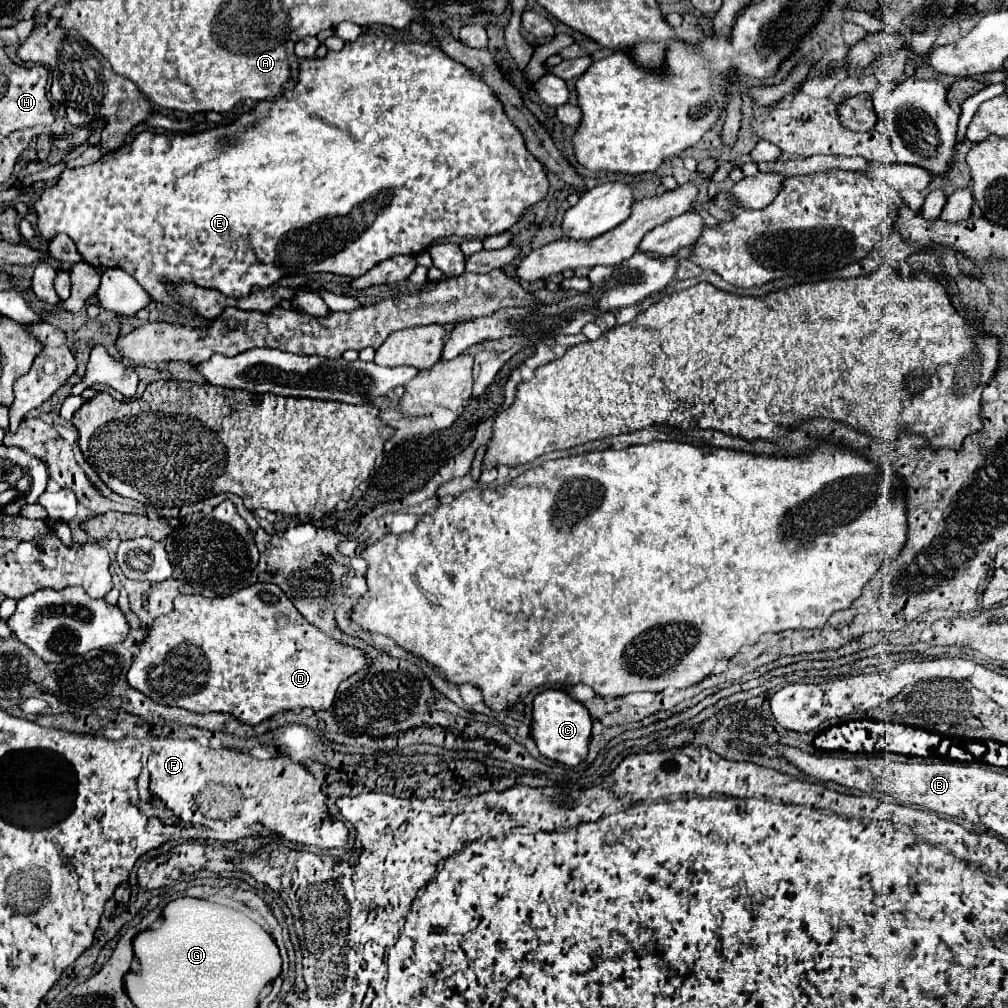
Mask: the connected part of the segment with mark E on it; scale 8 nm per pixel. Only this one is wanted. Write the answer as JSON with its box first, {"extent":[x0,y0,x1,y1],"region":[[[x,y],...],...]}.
{"extent":[35,33,549,315],"region":[[[361,33],[353,43],[345,43],[341,51],[329,51],[325,59],[307,59],[301,63],[299,81],[293,93],[283,93],[275,101],[259,101],[255,109],[243,113],[237,121],[227,127],[215,127],[203,133],[139,133],[129,145],[123,145],[111,153],[105,153],[97,163],[77,169],[65,169],[57,181],[57,185],[43,191],[41,199],[35,203],[35,211],[39,215],[37,229],[43,239],[51,241],[59,233],[67,233],[81,257],[105,271],[119,267],[133,275],[139,285],[151,295],[153,301],[165,303],[183,315],[191,315],[191,311],[181,309],[169,297],[163,287],[163,279],[171,283],[191,281],[199,287],[217,289],[227,297],[245,297],[249,295],[253,285],[269,287],[285,275],[295,273],[339,273],[361,277],[377,263],[391,259],[395,255],[417,255],[425,251],[435,239],[441,237],[491,237],[511,229],[523,213],[545,199],[549,191],[549,179],[545,167],[537,157],[527,151],[525,137],[505,115],[503,103],[493,95],[493,89],[469,67],[461,67],[461,63],[449,59],[439,47],[429,43],[395,43],[385,41],[377,35]]]}

